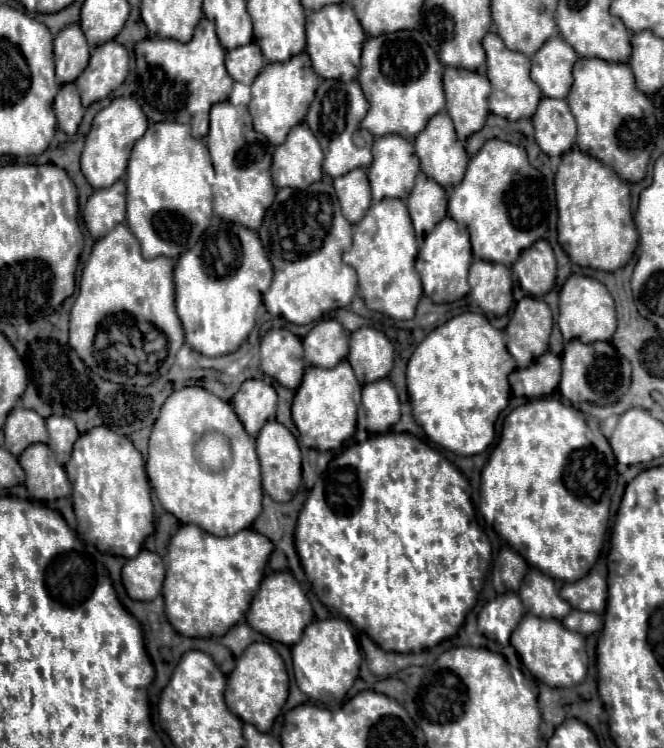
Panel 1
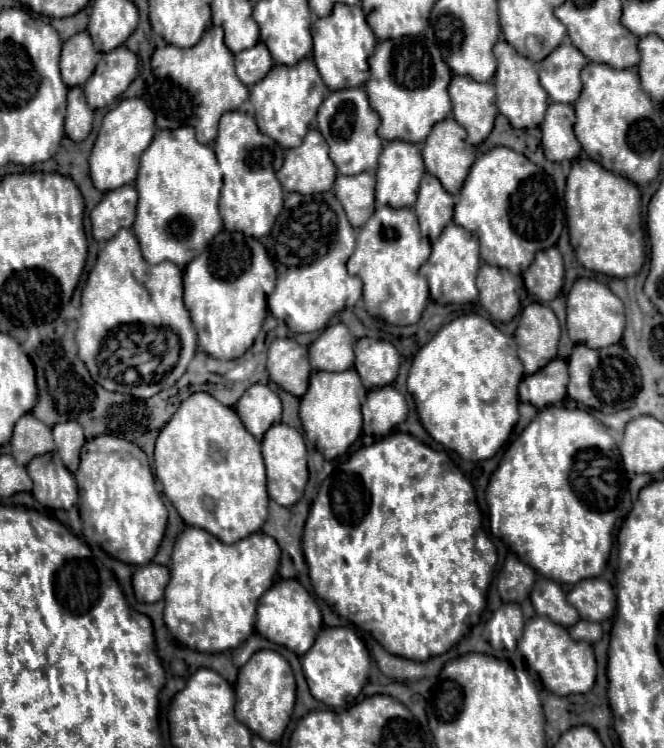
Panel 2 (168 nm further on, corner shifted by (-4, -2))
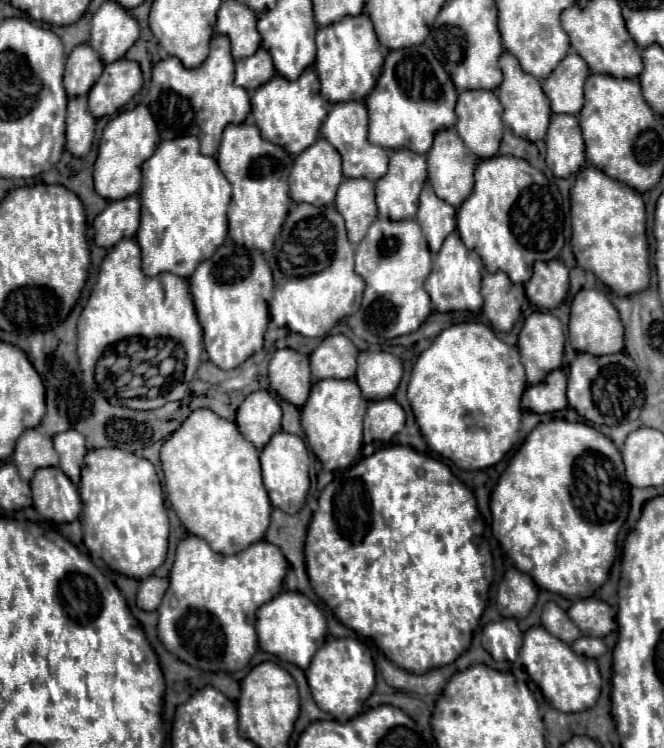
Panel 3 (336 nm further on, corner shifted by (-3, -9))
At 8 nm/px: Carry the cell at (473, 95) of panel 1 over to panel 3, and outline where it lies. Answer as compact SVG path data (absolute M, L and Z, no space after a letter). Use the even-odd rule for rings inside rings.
M462 91L458 95L456 105L456 131L466 141L466 147L480 159L490 159L498 155L500 139L502 139L502 105L498 101L498 95L494 91Z

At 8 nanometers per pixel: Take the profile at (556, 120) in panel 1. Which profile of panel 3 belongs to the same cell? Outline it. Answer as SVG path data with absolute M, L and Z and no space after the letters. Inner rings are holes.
M552 115L546 135L546 165L556 177L576 175L586 163L584 141L574 115Z

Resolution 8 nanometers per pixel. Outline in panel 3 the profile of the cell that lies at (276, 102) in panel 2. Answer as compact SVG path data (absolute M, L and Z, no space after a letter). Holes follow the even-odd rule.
M310 67L306 69L296 81L288 81L284 77L272 77L266 85L258 87L252 97L252 115L256 119L256 127L260 129L262 137L280 145L292 155L302 153L308 149L320 133L320 125L326 119L328 103L320 95L318 75Z

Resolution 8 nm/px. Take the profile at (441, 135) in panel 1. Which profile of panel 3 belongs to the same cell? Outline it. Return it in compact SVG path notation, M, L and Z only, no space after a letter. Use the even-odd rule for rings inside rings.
M444 129L436 133L434 145L430 149L430 153L426 155L428 161L428 181L434 187L434 191L438 193L438 197L442 197L446 203L460 207L462 201L466 197L470 197L472 189L474 189L474 169L478 159L466 149L464 141L458 137L456 129Z

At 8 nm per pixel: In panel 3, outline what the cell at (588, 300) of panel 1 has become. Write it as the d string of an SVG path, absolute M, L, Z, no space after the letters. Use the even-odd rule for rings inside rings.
M580 289L570 307L570 323L568 323L568 341L576 351L606 355L620 353L624 349L624 327L616 307L608 301L602 291L596 289Z

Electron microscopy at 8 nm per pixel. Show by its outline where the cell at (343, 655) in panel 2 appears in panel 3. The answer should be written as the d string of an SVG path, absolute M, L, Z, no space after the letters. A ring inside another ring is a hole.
M328 637L328 641L318 649L314 655L308 671L308 685L312 689L312 697L316 705L334 715L336 721L350 721L362 711L364 701L372 695L376 685L376 669L370 651L356 639L334 639Z

